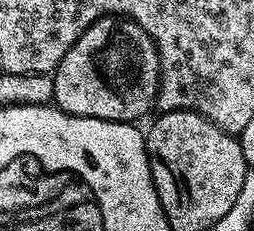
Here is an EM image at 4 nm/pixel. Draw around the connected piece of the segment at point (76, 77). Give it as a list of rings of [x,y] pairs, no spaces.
[[[101,16],[67,50],[52,73],[54,92],[52,103],[72,116],[103,118],[122,122],[140,121],[140,116],[154,107],[157,88],[161,85],[161,63],[152,38],[134,20],[123,16]]]

